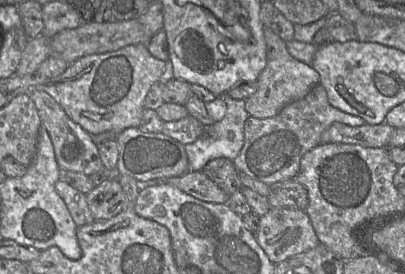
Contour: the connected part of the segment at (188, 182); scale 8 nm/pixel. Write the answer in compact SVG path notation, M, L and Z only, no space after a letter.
M188 171L179 177L167 178L165 182L204 202L226 204L229 198L202 171Z

